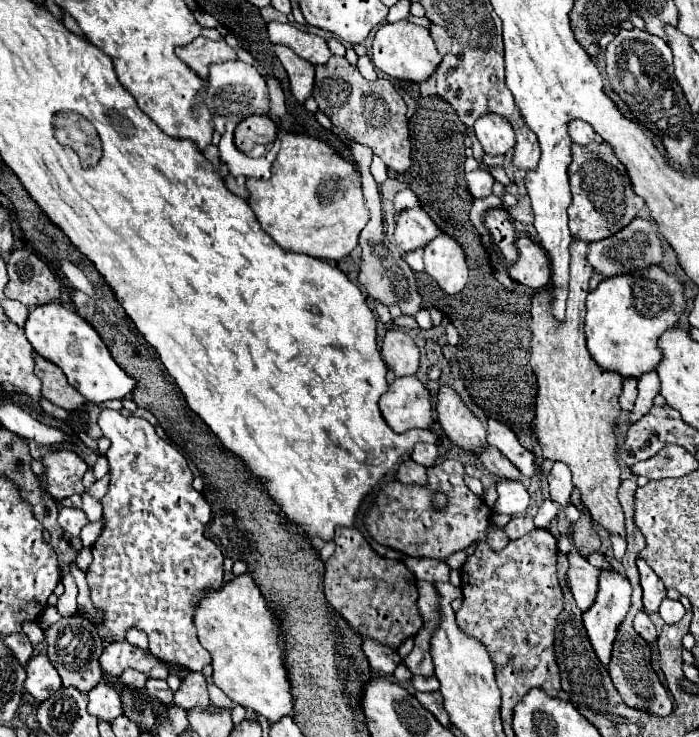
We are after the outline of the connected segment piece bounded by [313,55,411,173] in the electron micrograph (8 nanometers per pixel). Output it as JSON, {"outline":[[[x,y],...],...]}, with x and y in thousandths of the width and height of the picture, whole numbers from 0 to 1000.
{"outline":[[[474,75],[465,88],[451,88],[451,118],[448,118],[448,134],[456,140],[456,151],[462,151],[479,172],[488,172],[508,194],[528,197],[536,210],[542,210],[551,224],[568,235],[577,235],[579,229],[588,227],[588,183],[585,183],[585,170],[582,170],[582,142],[571,123],[562,118],[557,107],[536,107],[525,110],[511,91],[505,91],[494,77]]]}

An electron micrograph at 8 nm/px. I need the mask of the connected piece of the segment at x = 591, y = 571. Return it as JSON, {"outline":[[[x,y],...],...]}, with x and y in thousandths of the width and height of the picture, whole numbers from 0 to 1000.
{"outline":[[[817,731],[817,748],[811,750],[811,761],[814,761],[811,786],[814,786],[817,805],[825,815],[825,824],[831,829],[840,829],[848,821],[854,807],[857,772],[848,769],[834,753],[825,750],[825,745],[820,742],[820,731]]]}

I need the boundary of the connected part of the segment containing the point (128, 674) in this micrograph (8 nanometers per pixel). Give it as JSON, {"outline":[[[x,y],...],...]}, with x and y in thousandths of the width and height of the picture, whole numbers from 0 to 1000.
{"outline":[[[182,908],[182,910],[170,919],[170,924],[173,924],[176,929],[182,929],[182,932],[190,932],[190,935],[205,935],[205,932],[207,932],[210,919],[207,919],[207,913],[202,913],[202,910]]]}

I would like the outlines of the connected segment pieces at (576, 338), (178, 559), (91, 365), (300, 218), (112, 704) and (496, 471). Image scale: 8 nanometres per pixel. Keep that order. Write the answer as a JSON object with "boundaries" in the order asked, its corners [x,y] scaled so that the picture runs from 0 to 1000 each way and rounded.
{"boundaries":[[[[823,324],[817,332],[817,379],[814,379],[814,406],[811,406],[811,430],[808,438],[800,444],[794,436],[785,430],[785,411],[780,408],[780,395],[768,398],[763,403],[763,417],[760,417],[760,498],[768,509],[768,547],[765,547],[765,577],[768,577],[768,590],[774,598],[774,609],[780,623],[791,626],[808,626],[818,642],[818,654],[831,669],[831,680],[848,696],[848,707],[860,712],[868,723],[874,726],[888,726],[897,729],[894,720],[894,696],[891,688],[883,677],[883,666],[888,658],[888,634],[886,634],[886,620],[883,620],[883,569],[888,563],[886,552],[886,536],[888,536],[888,520],[891,512],[883,506],[863,503],[860,498],[851,495],[851,490],[843,484],[843,476],[837,471],[837,452],[834,452],[834,433],[837,433],[837,403],[840,403],[840,387],[848,373],[837,354],[837,338],[840,330],[831,324]]],[[[147,555],[142,563],[142,579],[159,598],[153,612],[156,623],[156,666],[144,677],[150,715],[144,729],[130,742],[133,764],[124,772],[124,791],[130,799],[130,815],[144,832],[144,843],[136,845],[144,867],[173,870],[190,851],[213,864],[213,883],[236,897],[288,910],[302,900],[299,883],[282,870],[276,851],[276,818],[296,794],[316,796],[319,791],[319,750],[293,729],[293,718],[302,707],[302,688],[293,674],[276,664],[276,642],[265,620],[239,598],[233,598],[219,577],[193,563],[173,563],[170,558]]],[[[87,411],[56,414],[47,419],[36,438],[36,455],[44,463],[47,474],[59,479],[59,484],[76,490],[90,501],[96,517],[130,547],[142,550],[153,541],[176,541],[190,531],[193,514],[185,512],[159,484],[153,468],[144,463],[139,449],[107,422],[93,419]]],[[[402,180],[399,189],[402,189],[402,205],[388,227],[391,237],[385,243],[365,243],[365,240],[353,243],[356,281],[362,284],[376,313],[385,316],[405,338],[448,346],[462,354],[494,351],[511,335],[514,316],[528,297],[519,275],[514,232],[456,189],[422,180]]],[[[142,927],[136,935],[127,940],[127,967],[147,976],[147,978],[162,978],[165,973],[176,970],[176,948],[170,938],[165,938],[153,927]]],[[[705,607],[694,609],[694,617],[688,615],[688,631],[694,634],[697,642],[702,642],[714,650],[745,650],[748,647],[745,639],[740,639],[737,631],[728,623],[717,620],[717,615],[711,615],[711,609],[705,609]]]]}

